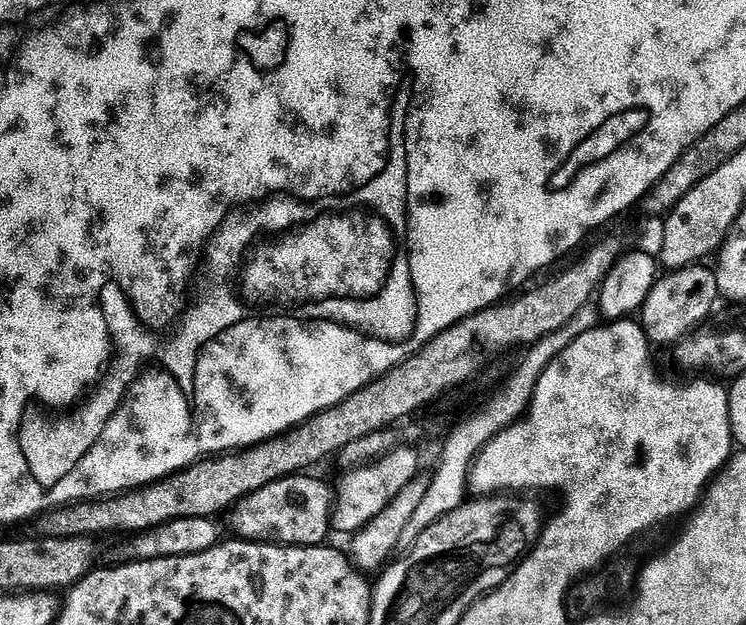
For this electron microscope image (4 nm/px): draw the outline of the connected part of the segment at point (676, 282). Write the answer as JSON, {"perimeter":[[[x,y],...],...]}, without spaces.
{"perimeter":[[[708,266],[677,268],[661,275],[650,290],[643,308],[638,313],[639,323],[653,345],[669,344],[675,346],[692,335],[712,312],[716,300],[721,299],[720,287],[715,271]]]}

